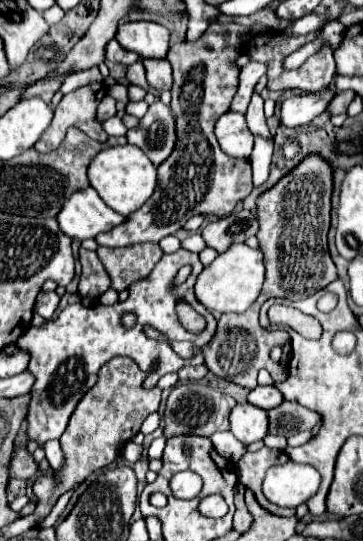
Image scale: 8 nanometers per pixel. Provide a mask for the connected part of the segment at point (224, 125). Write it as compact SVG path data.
M227 111L215 123L215 135L223 153L229 157L249 159L253 151L253 133L247 129L245 115Z

